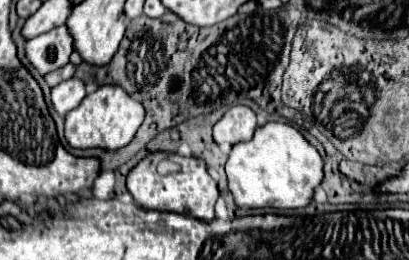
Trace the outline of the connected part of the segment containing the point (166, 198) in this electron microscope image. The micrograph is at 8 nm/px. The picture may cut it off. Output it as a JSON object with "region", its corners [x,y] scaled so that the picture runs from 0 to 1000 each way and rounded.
{"region":[[[377,596],[352,604],[313,673],[308,712],[313,712],[318,750],[352,804],[445,819],[445,827],[460,827],[460,835],[474,835],[474,842],[518,850],[523,842],[523,788],[528,788],[528,765],[533,765],[533,712],[509,673],[504,627],[494,612],[479,612],[479,604],[421,596],[421,612],[440,627],[440,665],[401,681],[381,658]]]}

